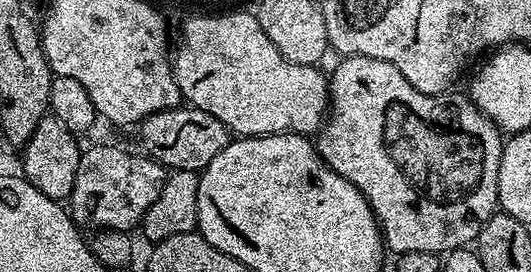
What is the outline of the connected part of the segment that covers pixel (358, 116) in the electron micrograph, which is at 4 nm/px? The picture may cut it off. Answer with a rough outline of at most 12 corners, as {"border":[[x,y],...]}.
{"border":[[350,54],[321,158],[394,255],[468,247],[498,209],[502,131]]}

